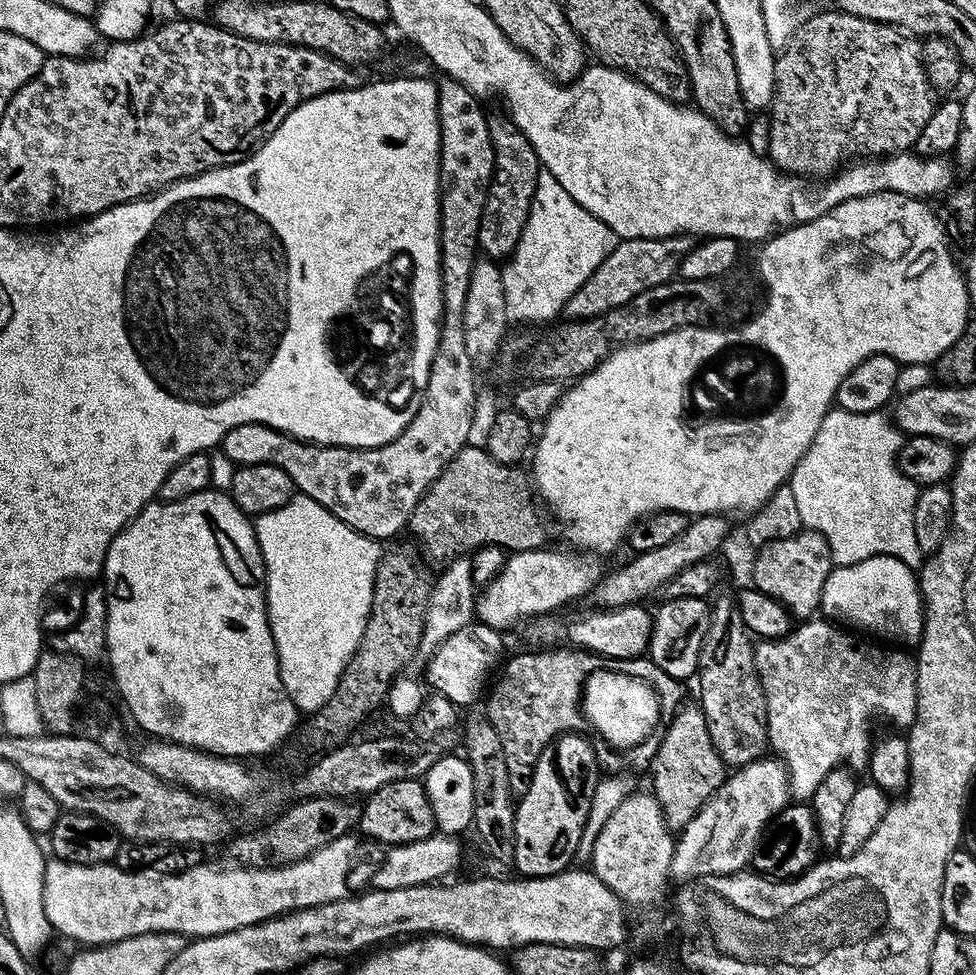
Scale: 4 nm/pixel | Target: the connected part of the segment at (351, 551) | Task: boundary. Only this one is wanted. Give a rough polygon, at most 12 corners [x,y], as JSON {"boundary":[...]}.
{"boundary":[[297,494],[255,517],[282,686],[334,694],[382,548]]}

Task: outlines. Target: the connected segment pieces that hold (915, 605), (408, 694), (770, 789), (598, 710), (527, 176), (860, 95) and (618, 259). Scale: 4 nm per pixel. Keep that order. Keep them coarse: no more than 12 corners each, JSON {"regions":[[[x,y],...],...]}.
{"regions":[[[893,556],[833,567],[825,617],[881,641],[924,633],[917,573]],[[459,556],[432,581],[416,659],[387,708],[415,717],[426,690],[410,676],[476,616],[472,562]],[[772,756],[735,769],[674,842],[677,881],[743,871],[790,802]],[[596,669],[585,721],[616,748],[642,743],[662,717],[648,684]],[[489,119],[494,170],[478,248],[518,246],[542,169],[511,120]],[[839,10],[775,57],[767,159],[827,178],[930,122],[924,46]],[[686,234],[621,239],[564,303],[567,319],[603,316],[668,283]]]}

